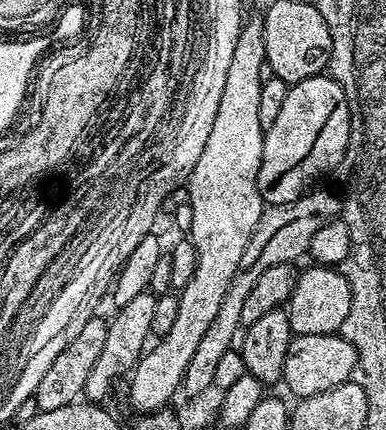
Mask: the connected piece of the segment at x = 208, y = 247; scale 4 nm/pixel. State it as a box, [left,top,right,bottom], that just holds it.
[129,16,266,414]

